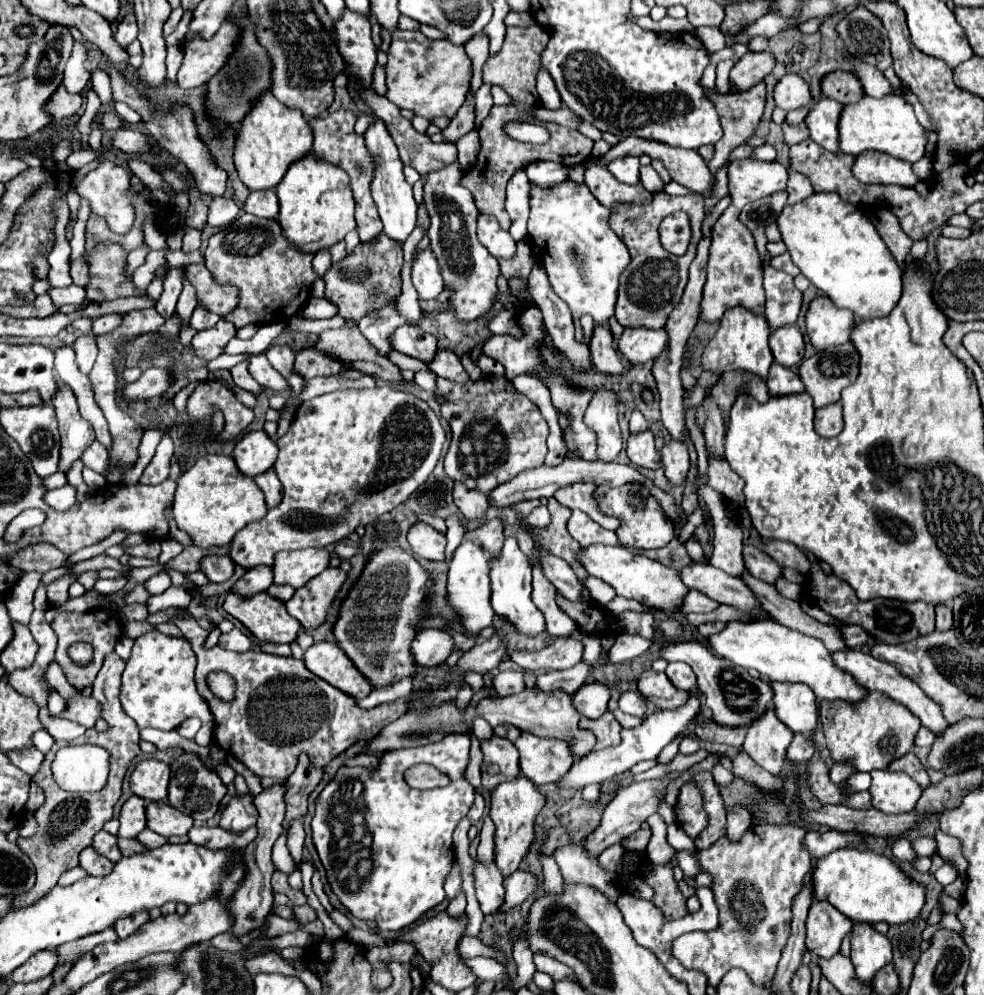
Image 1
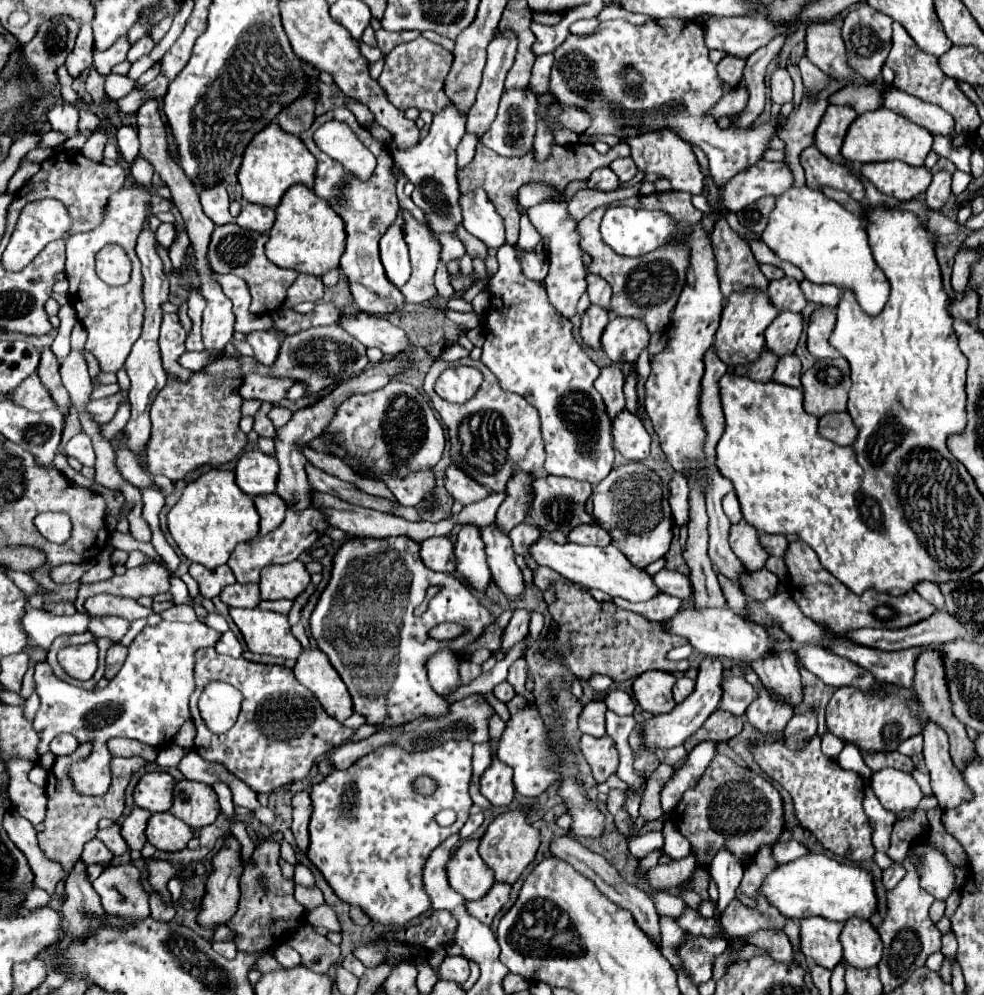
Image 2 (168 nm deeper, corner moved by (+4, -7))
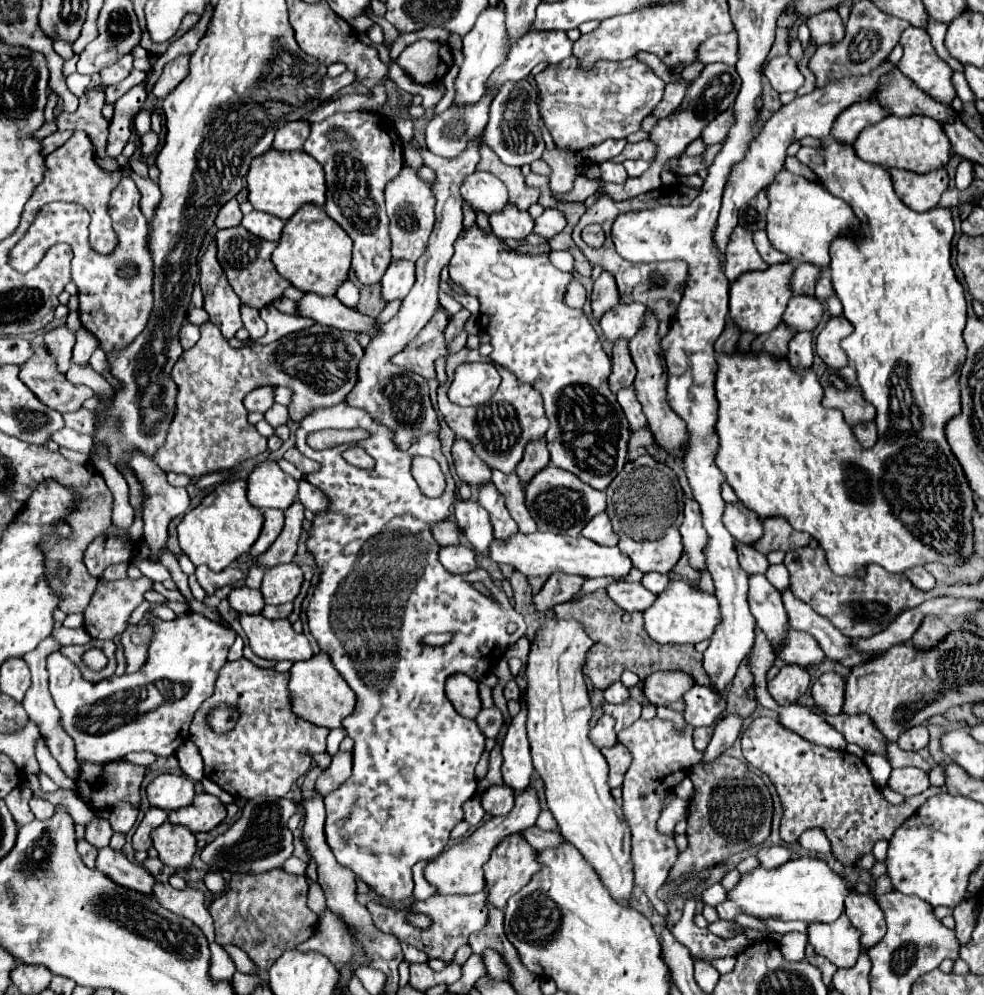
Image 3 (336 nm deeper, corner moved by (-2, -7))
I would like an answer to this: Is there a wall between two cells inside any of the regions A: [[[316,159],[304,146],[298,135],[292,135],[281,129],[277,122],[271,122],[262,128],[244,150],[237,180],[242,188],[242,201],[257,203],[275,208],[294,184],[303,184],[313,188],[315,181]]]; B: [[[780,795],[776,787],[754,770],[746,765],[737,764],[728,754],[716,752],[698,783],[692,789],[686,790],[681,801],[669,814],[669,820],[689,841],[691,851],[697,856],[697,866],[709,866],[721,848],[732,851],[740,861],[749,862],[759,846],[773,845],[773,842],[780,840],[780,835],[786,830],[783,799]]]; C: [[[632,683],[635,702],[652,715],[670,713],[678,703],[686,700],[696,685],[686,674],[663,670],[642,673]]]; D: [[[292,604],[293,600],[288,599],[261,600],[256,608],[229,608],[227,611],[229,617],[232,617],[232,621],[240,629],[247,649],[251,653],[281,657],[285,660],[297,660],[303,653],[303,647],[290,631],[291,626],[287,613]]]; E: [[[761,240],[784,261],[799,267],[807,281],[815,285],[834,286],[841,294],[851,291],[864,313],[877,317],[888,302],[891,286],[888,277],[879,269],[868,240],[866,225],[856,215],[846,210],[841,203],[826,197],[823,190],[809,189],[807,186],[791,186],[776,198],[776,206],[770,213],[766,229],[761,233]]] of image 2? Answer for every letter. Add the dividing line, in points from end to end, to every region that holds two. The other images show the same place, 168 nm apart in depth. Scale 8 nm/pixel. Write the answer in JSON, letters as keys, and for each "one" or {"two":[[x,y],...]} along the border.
{"A":"one","B":"one","C":{"two":[[678,674],[672,686],[672,696],[676,704]]},"D":{"two":[[257,607],[274,610],[286,615]]},"E":"one"}

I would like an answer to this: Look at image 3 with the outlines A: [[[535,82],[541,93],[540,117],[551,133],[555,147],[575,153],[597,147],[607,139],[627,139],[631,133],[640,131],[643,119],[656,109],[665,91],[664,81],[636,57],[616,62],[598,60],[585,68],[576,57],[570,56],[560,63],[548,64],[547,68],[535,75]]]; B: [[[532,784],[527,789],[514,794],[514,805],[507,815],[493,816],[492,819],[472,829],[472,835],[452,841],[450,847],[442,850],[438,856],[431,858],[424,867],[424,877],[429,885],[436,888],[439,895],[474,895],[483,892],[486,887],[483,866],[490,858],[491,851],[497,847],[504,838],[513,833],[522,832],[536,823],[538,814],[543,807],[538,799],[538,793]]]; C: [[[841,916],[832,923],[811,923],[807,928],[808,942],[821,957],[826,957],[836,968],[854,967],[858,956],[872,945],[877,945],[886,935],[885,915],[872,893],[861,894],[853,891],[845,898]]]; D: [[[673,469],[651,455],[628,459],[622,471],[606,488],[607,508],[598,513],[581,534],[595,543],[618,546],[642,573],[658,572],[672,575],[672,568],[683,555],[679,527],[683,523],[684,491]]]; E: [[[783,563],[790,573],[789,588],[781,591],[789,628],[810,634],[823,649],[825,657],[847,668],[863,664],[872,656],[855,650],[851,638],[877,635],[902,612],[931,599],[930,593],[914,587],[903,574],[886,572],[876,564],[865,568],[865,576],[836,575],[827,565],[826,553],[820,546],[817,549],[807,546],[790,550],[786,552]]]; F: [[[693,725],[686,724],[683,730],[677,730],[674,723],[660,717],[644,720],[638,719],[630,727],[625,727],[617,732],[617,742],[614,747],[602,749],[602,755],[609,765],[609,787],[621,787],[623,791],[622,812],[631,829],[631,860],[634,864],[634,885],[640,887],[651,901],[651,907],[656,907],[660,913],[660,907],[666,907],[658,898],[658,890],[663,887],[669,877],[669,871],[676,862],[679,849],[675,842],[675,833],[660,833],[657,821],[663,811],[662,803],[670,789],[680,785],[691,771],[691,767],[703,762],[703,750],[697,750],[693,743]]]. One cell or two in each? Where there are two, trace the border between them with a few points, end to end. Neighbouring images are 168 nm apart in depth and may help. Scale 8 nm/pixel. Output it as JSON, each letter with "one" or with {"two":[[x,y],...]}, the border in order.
{"A":"one","B":"one","C":{"two":[[843,912],[860,932],[859,942],[863,950]]},"D":{"two":[[604,512],[609,517],[612,530],[618,536],[618,545]]},"E":{"two":[[789,587],[799,599],[807,603],[850,638]]},"F":{"two":[[617,742],[621,742],[627,748],[632,758],[621,786]]}}

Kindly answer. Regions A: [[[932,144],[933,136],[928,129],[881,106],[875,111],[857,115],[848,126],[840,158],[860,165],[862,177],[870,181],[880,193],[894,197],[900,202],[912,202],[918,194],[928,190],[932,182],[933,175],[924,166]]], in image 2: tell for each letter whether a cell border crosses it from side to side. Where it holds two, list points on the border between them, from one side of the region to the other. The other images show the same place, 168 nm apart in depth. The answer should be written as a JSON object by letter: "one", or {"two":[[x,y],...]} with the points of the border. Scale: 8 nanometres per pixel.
{"A":{"two":[[860,165],[866,162],[899,159],[913,166],[923,166]]}}

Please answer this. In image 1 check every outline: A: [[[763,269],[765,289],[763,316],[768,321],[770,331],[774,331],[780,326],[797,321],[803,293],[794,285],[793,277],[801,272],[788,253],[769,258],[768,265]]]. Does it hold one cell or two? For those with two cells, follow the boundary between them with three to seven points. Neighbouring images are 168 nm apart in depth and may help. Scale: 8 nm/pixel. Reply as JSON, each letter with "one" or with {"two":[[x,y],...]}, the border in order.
{"A":{"two":[[768,265],[783,270],[792,277]]}}

